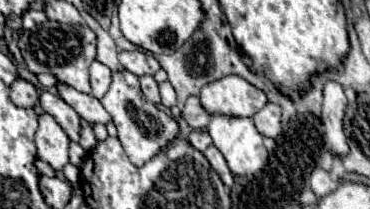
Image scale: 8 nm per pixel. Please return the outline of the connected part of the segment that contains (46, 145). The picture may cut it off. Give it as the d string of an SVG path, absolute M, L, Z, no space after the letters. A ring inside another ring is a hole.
M48 113L40 115L40 125L36 131L36 149L38 157L50 163L56 171L60 171L68 163L68 135Z

